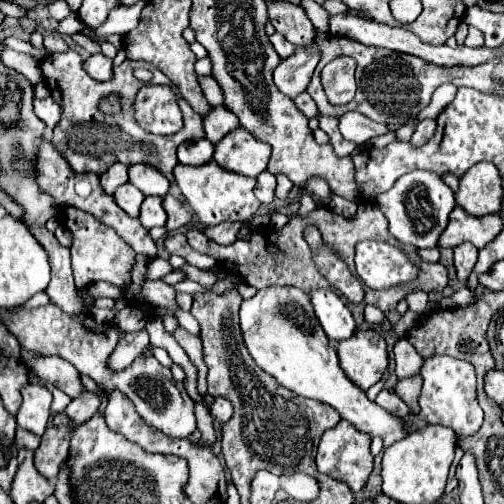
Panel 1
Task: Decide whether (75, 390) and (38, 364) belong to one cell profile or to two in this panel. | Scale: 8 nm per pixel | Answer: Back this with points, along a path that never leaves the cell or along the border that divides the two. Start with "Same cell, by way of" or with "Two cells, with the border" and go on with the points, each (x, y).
Same cell, by way of (59, 374)

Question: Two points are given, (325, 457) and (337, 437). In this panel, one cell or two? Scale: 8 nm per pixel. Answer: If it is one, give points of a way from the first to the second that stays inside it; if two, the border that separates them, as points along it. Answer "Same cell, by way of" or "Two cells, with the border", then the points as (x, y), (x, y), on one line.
Same cell, by way of (331, 448)

